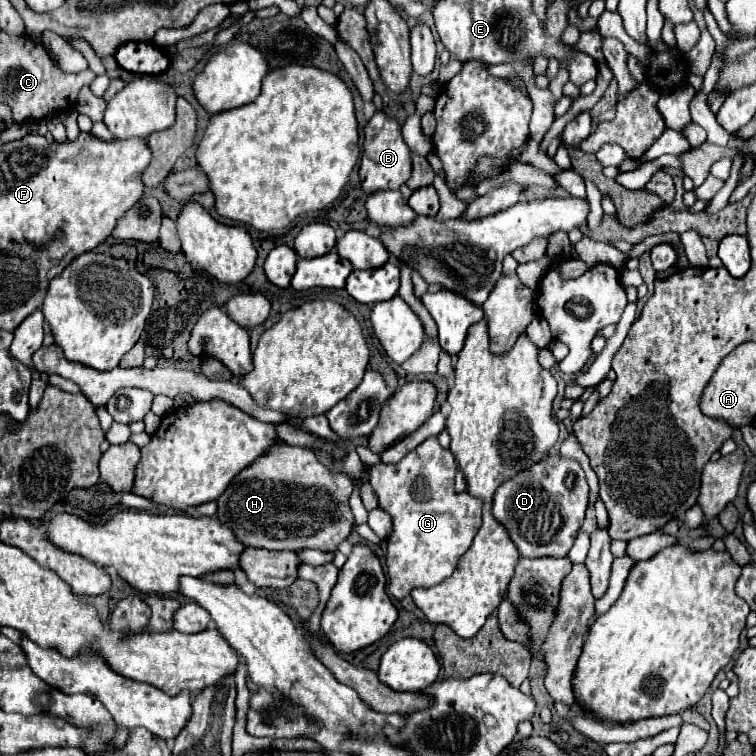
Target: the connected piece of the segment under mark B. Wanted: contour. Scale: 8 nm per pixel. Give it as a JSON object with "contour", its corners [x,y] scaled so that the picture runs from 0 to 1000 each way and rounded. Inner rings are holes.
{"contour":[[[500,146],[481,169],[481,201],[476,212],[476,241],[484,257],[495,251],[526,251],[545,230],[542,196],[532,183],[532,169],[524,156]]]}

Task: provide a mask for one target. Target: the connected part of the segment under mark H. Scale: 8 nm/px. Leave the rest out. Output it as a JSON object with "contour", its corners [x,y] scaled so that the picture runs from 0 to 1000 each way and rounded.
{"contour":[[[365,585],[365,590],[354,595],[354,601],[347,601],[344,606],[339,606],[339,611],[333,611],[333,616],[312,627],[302,648],[296,648],[296,653],[286,661],[288,667],[286,685],[294,693],[299,693],[317,717],[333,725],[352,725],[352,728],[418,725],[429,730],[442,730],[444,722],[452,714],[458,714],[468,693],[468,683],[460,669],[466,648],[468,648],[466,635],[458,627],[447,627],[431,619],[413,595]]]}

